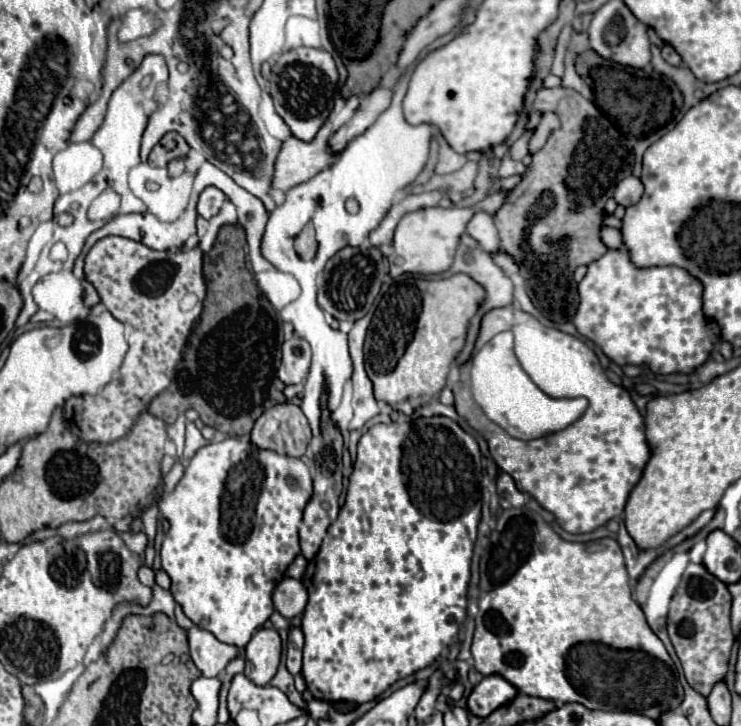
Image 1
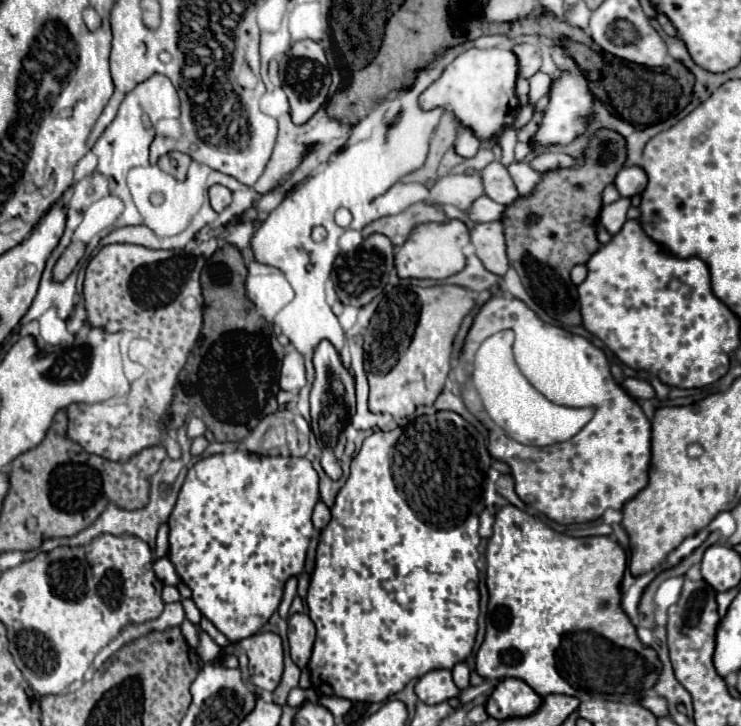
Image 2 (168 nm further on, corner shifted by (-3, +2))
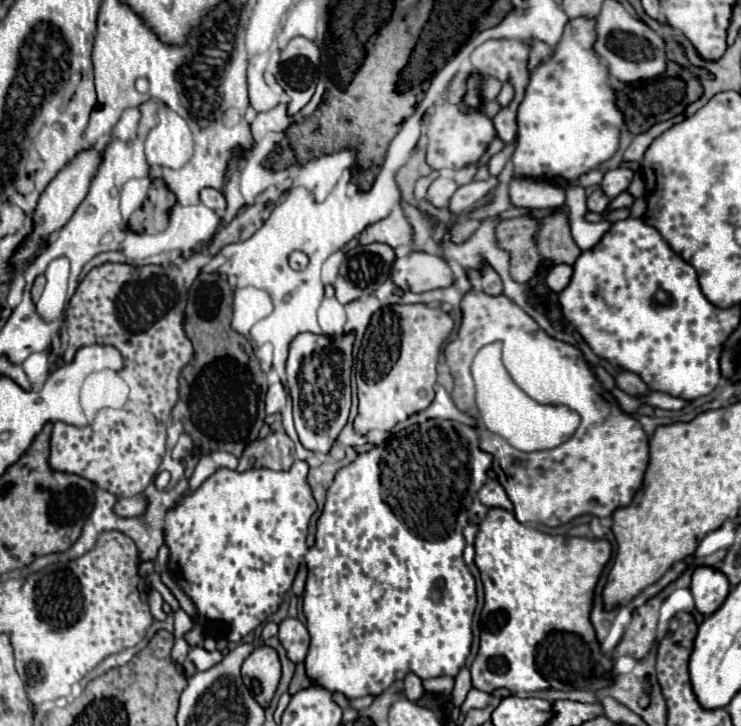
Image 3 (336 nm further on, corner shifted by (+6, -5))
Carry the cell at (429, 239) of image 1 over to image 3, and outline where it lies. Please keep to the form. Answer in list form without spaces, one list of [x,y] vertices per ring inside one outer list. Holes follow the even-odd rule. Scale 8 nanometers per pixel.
[[[412,252],[410,256],[396,258],[392,266],[392,280],[406,292],[428,292],[450,286],[452,272],[448,264],[438,256],[424,252]]]

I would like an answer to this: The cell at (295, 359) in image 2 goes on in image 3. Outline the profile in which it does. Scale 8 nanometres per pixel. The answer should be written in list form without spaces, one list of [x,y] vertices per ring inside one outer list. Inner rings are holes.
[[[274,382],[266,394],[266,414],[276,414],[286,404],[286,390],[280,382]]]

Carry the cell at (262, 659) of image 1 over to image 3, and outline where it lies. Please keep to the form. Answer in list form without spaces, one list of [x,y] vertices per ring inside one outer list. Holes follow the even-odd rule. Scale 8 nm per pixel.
[[[258,646],[242,664],[242,678],[252,698],[268,708],[280,682],[280,658],[274,648]]]

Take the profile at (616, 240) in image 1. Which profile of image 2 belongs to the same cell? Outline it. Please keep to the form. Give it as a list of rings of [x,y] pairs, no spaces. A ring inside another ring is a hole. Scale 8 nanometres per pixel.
[[[621,197],[619,201],[611,203],[611,205],[605,205],[603,211],[601,211],[601,217],[599,217],[599,223],[605,227],[605,231],[609,235],[617,235],[621,231],[621,227],[625,225],[625,215],[627,215],[627,209],[629,209],[629,199]]]

